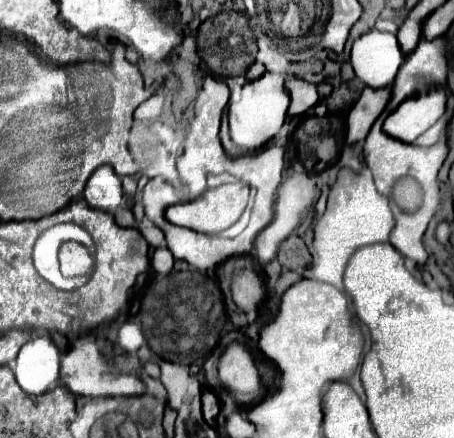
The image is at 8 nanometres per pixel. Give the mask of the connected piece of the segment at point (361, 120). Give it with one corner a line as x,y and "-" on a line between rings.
368,86
362,90
360,98
354,102
352,110
348,112
348,136
346,136
348,144
354,144
366,138
370,126
388,104
388,98
390,98
388,90
390,88
372,90

